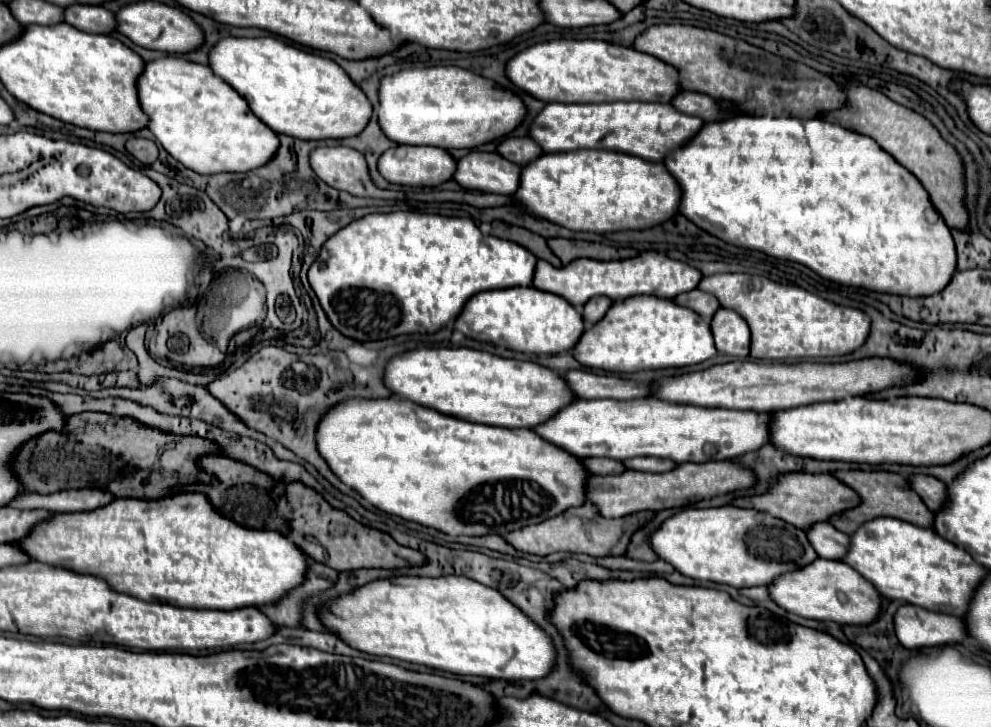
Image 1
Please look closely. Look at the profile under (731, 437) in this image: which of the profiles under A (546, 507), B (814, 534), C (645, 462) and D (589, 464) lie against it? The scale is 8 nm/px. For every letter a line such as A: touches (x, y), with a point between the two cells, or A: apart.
A: touches (554, 444)
B: apart
C: touches (652, 456)
D: touches (602, 457)

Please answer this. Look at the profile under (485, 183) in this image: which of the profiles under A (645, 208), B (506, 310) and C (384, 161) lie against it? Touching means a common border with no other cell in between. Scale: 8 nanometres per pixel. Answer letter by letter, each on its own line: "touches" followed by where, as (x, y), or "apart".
A: touches (518, 180)
B: apart
C: touches (453, 168)

